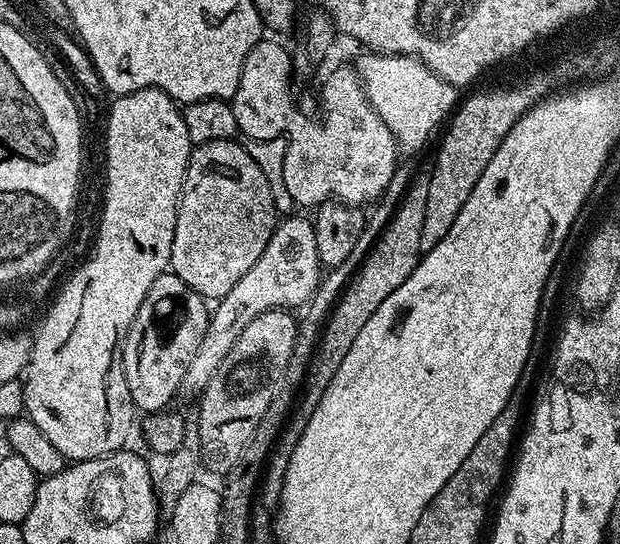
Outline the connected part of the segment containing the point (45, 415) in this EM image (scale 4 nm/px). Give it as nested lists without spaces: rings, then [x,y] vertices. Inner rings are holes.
[[[141,89],[124,93],[113,98],[114,106],[110,109],[110,118],[106,121],[106,193],[101,198],[100,216],[97,218],[97,234],[88,256],[65,278],[64,284],[57,290],[56,296],[49,302],[50,310],[38,329],[33,334],[34,346],[30,352],[30,363],[26,366],[24,384],[26,386],[25,416],[33,425],[44,431],[44,436],[52,442],[52,447],[60,451],[67,462],[91,461],[97,457],[106,457],[110,453],[119,452],[122,445],[130,437],[130,428],[135,428],[136,410],[132,403],[132,395],[128,391],[128,379],[124,379],[122,366],[122,342],[126,332],[132,327],[136,319],[136,311],[140,303],[144,303],[144,295],[148,295],[148,287],[156,283],[160,274],[167,272],[170,256],[172,255],[172,235],[176,231],[176,215],[178,214],[178,200],[182,194],[182,184],[186,168],[190,162],[190,132],[186,126],[186,118],[178,102],[171,99],[164,91],[159,89]]]

